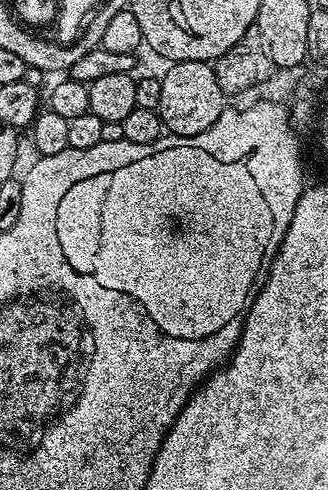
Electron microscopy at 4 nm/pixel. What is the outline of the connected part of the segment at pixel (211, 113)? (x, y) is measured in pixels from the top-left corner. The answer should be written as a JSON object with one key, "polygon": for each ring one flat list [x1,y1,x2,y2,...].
{"polygon":[[178,61,167,68,160,77,162,95,158,110,165,130,173,137,193,137,206,131,226,108,226,94,218,87,212,65,207,61]]}

